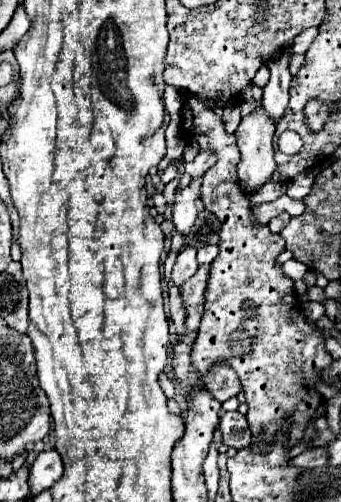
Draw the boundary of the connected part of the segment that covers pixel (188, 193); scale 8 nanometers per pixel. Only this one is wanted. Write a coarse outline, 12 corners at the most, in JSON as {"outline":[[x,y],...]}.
{"outline":[[192,180],[174,200],[176,230],[182,236],[204,210],[200,180]]}

